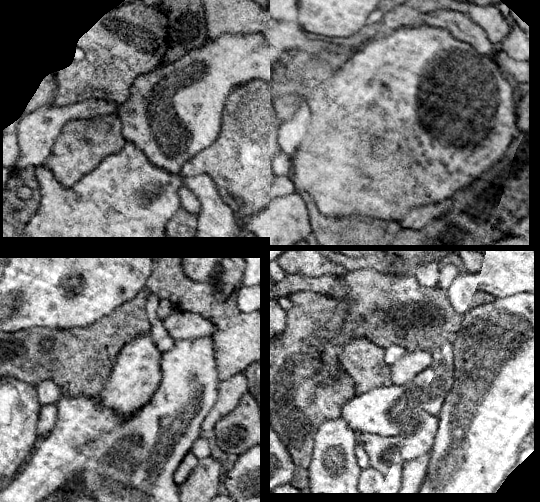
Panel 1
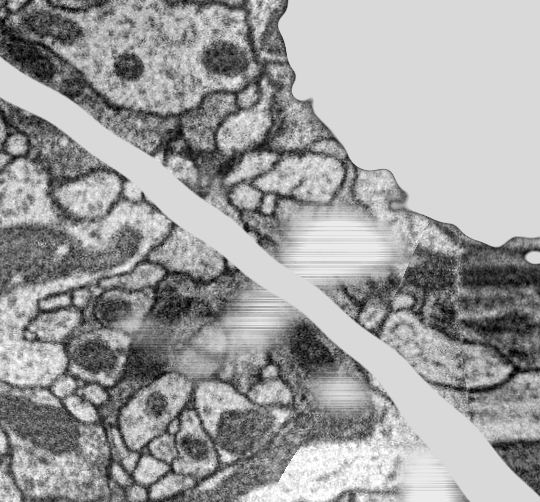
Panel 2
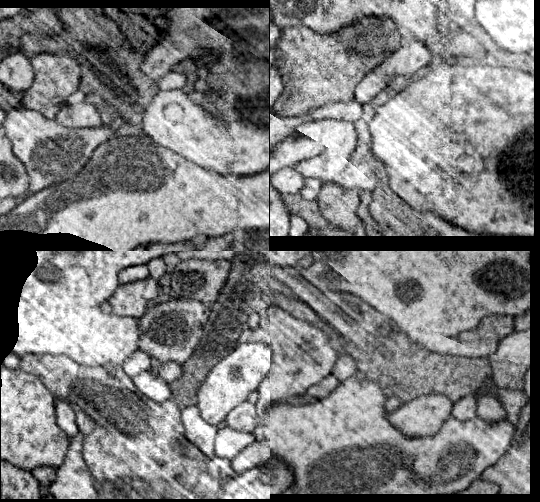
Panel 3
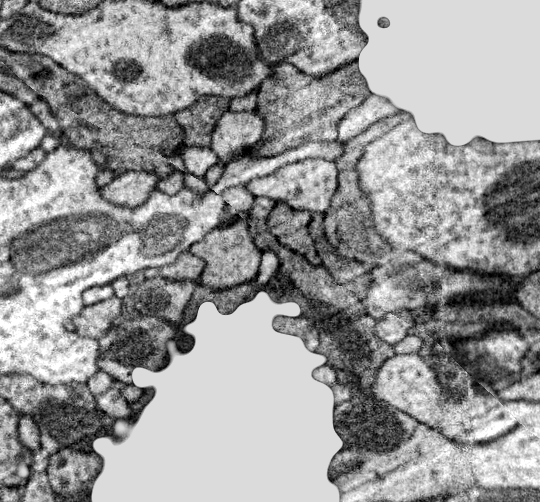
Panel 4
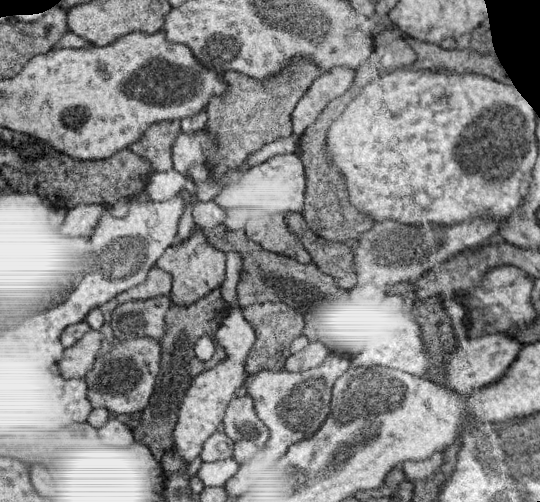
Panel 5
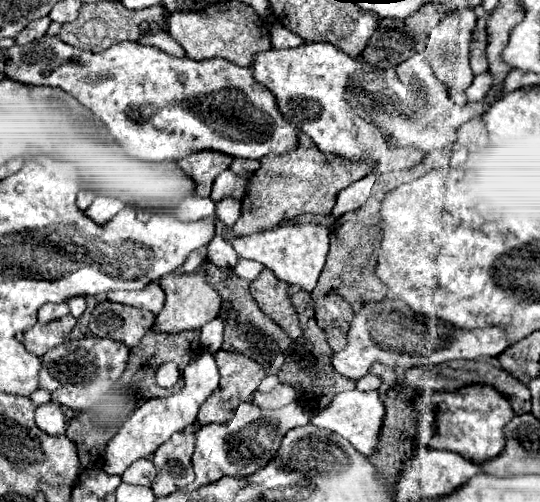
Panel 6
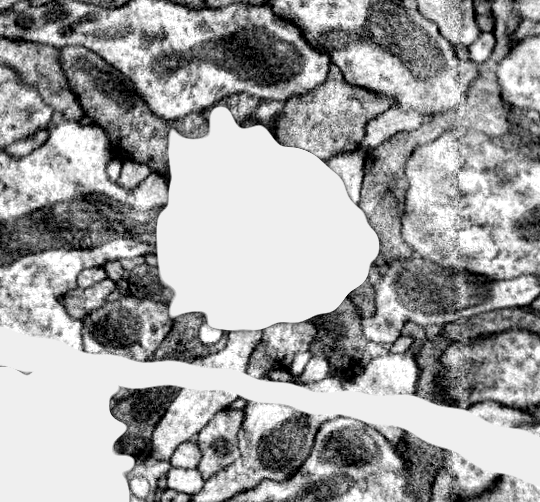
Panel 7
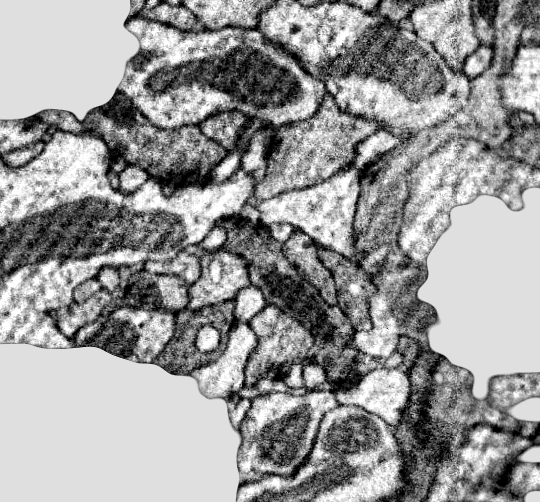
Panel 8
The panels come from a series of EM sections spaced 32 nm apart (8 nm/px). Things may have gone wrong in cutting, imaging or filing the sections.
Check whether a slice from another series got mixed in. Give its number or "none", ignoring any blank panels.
none

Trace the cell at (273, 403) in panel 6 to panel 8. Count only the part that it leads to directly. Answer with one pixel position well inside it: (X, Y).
(314, 375)

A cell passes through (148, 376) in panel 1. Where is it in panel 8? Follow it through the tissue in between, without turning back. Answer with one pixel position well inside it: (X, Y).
(131, 178)

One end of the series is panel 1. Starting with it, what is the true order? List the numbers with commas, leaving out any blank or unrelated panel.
1, 2, 3, 4, 5, 6, 7, 8

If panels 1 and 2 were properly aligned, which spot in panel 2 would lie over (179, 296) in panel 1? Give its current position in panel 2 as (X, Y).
(197, 147)

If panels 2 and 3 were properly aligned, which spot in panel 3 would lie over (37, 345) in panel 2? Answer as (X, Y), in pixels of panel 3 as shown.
(114, 319)

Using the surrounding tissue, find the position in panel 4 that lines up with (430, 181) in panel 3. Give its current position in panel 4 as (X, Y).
(412, 221)

